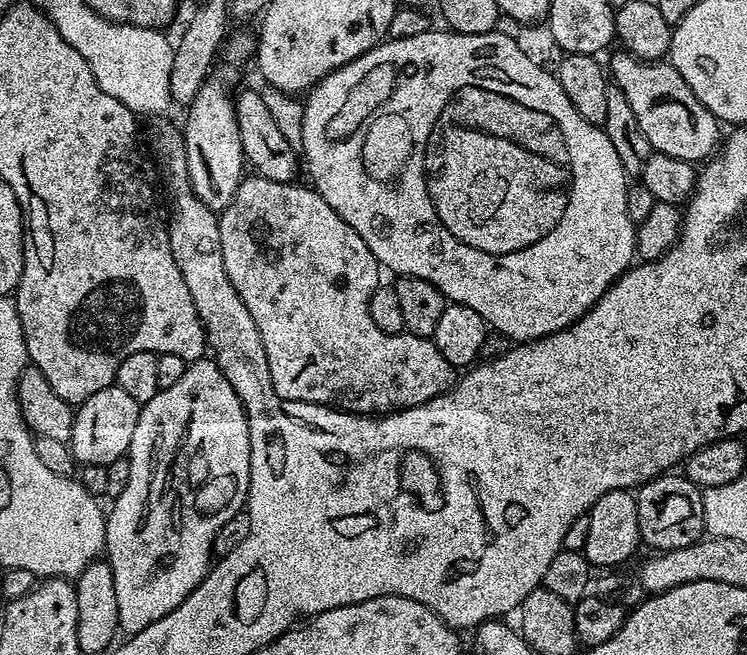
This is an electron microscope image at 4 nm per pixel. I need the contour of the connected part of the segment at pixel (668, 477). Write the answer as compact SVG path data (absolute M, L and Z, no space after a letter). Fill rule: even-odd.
M665 474L655 480L647 480L640 485L635 498L643 543L649 544L657 553L689 548L705 535L703 491L683 474Z

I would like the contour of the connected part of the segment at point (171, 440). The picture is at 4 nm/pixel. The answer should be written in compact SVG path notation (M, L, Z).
M215 359L191 361L181 380L174 382L174 386L161 388L157 396L141 407L126 459L130 462L130 478L126 478L126 490L111 501L112 509L107 509L104 546L114 574L120 632L131 634L146 630L158 618L166 618L170 610L182 606L184 599L204 581L214 560L216 532L242 511L248 498L248 416L238 394L234 394L234 386L226 382Z

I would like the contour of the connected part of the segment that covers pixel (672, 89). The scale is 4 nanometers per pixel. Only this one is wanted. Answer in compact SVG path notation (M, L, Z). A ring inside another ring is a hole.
M617 52L612 68L610 64L611 79L626 94L626 102L634 109L634 118L638 118L638 126L646 134L653 153L691 162L707 161L722 143L721 121L686 86L682 74L671 62L649 62L639 60L631 52Z

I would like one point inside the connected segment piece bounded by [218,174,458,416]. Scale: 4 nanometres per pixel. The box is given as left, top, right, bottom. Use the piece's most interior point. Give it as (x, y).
(307, 278)

